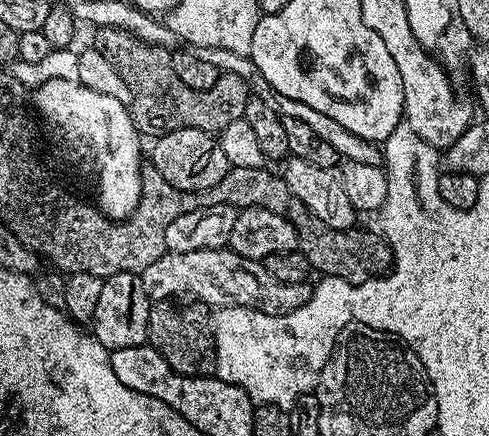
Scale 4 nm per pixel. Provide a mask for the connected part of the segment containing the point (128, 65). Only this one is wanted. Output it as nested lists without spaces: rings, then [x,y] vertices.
[[[128,31],[117,32],[116,39],[118,39],[118,57],[116,56],[116,59],[120,68],[120,76],[130,90],[131,101],[128,105],[132,123],[143,136],[150,135],[150,138],[157,139],[165,132],[176,129],[200,129],[219,133],[226,129],[226,125],[230,125],[230,121],[245,118],[244,110],[248,107],[248,83],[243,79],[243,74],[222,73],[218,77],[218,81],[214,81],[214,85],[210,85],[210,89],[205,91],[190,89],[190,85],[178,81],[178,73],[174,73],[171,50],[142,42]]]

